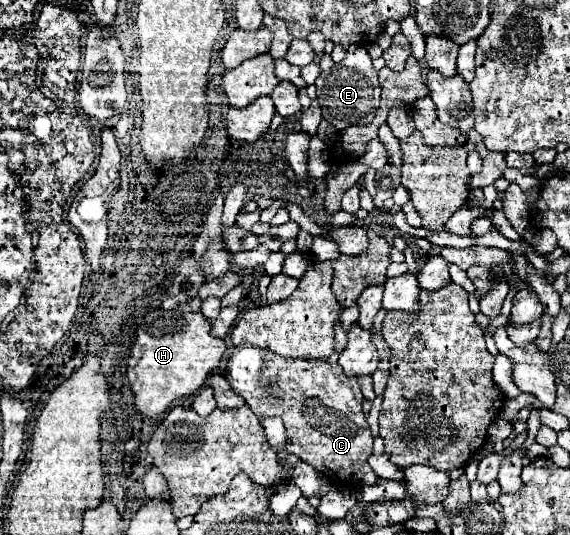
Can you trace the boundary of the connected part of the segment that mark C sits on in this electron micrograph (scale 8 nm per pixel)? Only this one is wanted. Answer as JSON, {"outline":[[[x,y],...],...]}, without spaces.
{"outline":[[[238,344],[228,360],[226,380],[260,420],[264,416],[280,416],[286,426],[288,452],[298,454],[300,460],[314,466],[334,486],[356,492],[364,484],[374,486],[378,482],[368,464],[374,438],[362,414],[364,396],[356,378],[344,376],[340,364],[282,358],[250,344]]]}

